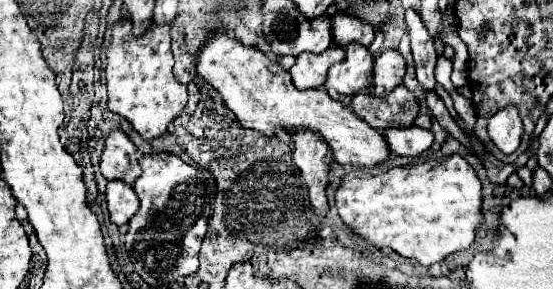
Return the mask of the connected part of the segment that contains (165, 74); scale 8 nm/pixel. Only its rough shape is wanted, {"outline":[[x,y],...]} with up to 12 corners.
{"outline":[[115,25],[107,107],[145,141],[187,105],[169,29]]}

